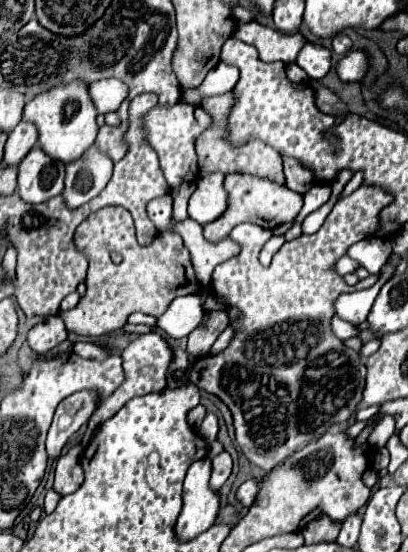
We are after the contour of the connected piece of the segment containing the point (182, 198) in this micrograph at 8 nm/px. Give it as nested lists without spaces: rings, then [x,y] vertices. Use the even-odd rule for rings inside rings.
[[[190,183],[190,187],[180,187],[180,191],[170,191],[170,195],[174,199],[174,217],[178,221],[188,217],[186,203],[188,203],[188,197],[194,193],[194,189],[196,189],[196,183]]]

